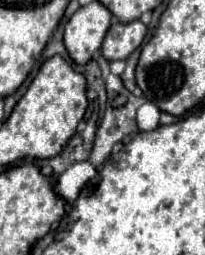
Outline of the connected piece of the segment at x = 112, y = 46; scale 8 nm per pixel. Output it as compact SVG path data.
M114 18L102 44L104 58L110 62L126 60L142 44L146 32L148 32L148 26L142 20L134 20L126 24Z

